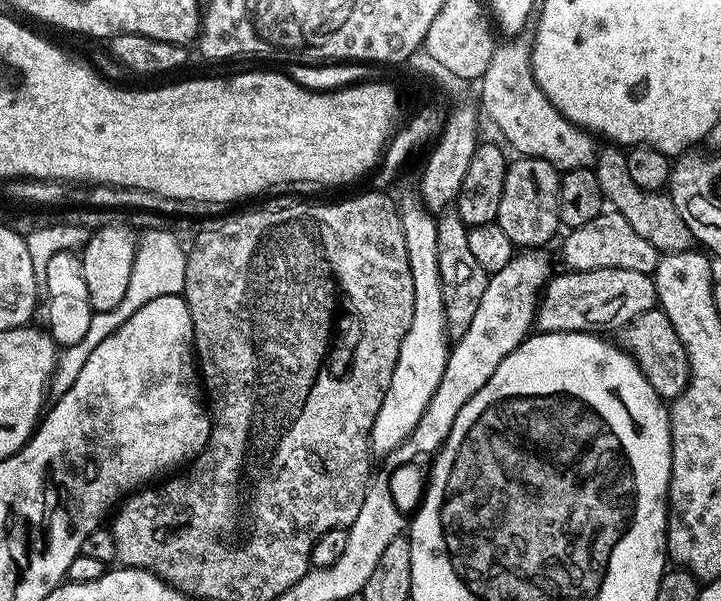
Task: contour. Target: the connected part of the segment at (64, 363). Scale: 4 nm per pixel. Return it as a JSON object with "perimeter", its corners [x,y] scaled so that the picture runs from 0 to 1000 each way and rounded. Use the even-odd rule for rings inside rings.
{"perimeter":[[[211,381],[198,384],[190,398],[186,444],[180,453],[179,474],[175,476],[175,491],[158,509],[157,516],[132,519],[125,532],[123,547],[119,549],[118,561],[112,569],[96,572],[82,584],[78,597],[78,612],[74,627],[68,634],[68,657],[74,664],[82,664],[104,631],[114,619],[114,609],[125,596],[132,577],[144,569],[147,562],[173,539],[202,506],[214,496],[227,493],[251,491],[257,479],[257,436],[259,421],[255,409],[247,403],[239,383]]]}

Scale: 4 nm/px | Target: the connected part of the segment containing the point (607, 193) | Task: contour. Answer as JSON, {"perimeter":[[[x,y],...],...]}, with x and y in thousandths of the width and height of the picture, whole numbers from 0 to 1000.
{"perimeter":[[[843,243],[827,261],[824,285],[829,296],[829,309],[835,309],[835,323],[846,341],[847,351],[856,353],[902,409],[910,413],[911,421],[953,419],[961,411],[963,394],[957,376],[951,376],[946,356],[940,356],[940,343],[935,343],[931,326],[925,318],[897,319],[890,309],[879,304],[874,296],[874,283],[867,255],[859,245]]]}

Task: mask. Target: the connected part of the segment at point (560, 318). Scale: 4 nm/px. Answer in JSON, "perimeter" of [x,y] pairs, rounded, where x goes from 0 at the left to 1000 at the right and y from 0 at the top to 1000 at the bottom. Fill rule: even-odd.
{"perimeter":[[[856,446],[778,454],[778,459],[767,458],[749,488],[741,534],[748,551],[843,556],[847,546],[859,547],[885,522],[896,522],[911,511],[910,469],[900,454]]]}

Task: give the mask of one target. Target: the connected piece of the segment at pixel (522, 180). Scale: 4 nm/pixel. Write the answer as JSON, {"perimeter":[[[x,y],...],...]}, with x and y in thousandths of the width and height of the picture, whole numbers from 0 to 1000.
{"perimeter":[[[724,260],[712,265],[702,283],[702,303],[696,309],[696,336],[691,336],[688,371],[707,403],[721,416],[749,416],[766,399],[771,384],[778,384],[777,358],[774,356],[774,316],[777,314],[778,288],[768,275],[749,261]]]}

